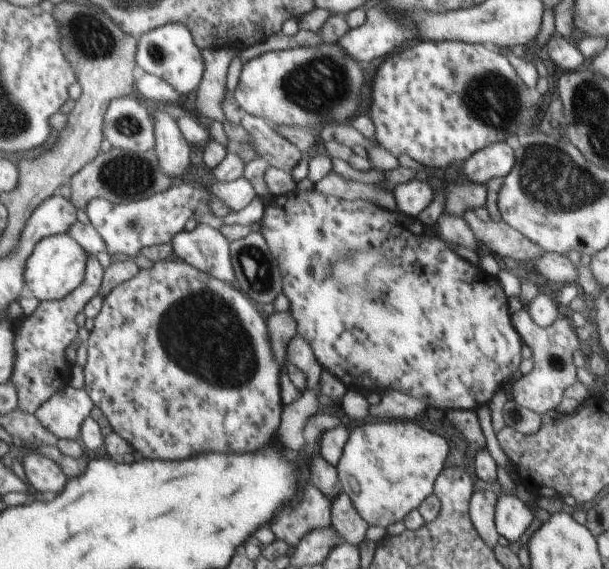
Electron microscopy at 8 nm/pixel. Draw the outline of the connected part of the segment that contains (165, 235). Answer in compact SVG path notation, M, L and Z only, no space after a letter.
M175 182L167 191L152 195L147 199L124 204L115 204L107 198L95 198L84 209L95 231L103 238L109 254L123 253L135 257L144 247L169 244L170 239L184 229L187 219L195 219L198 224L207 224L218 229L223 218L212 215L210 202L212 196L203 188Z

